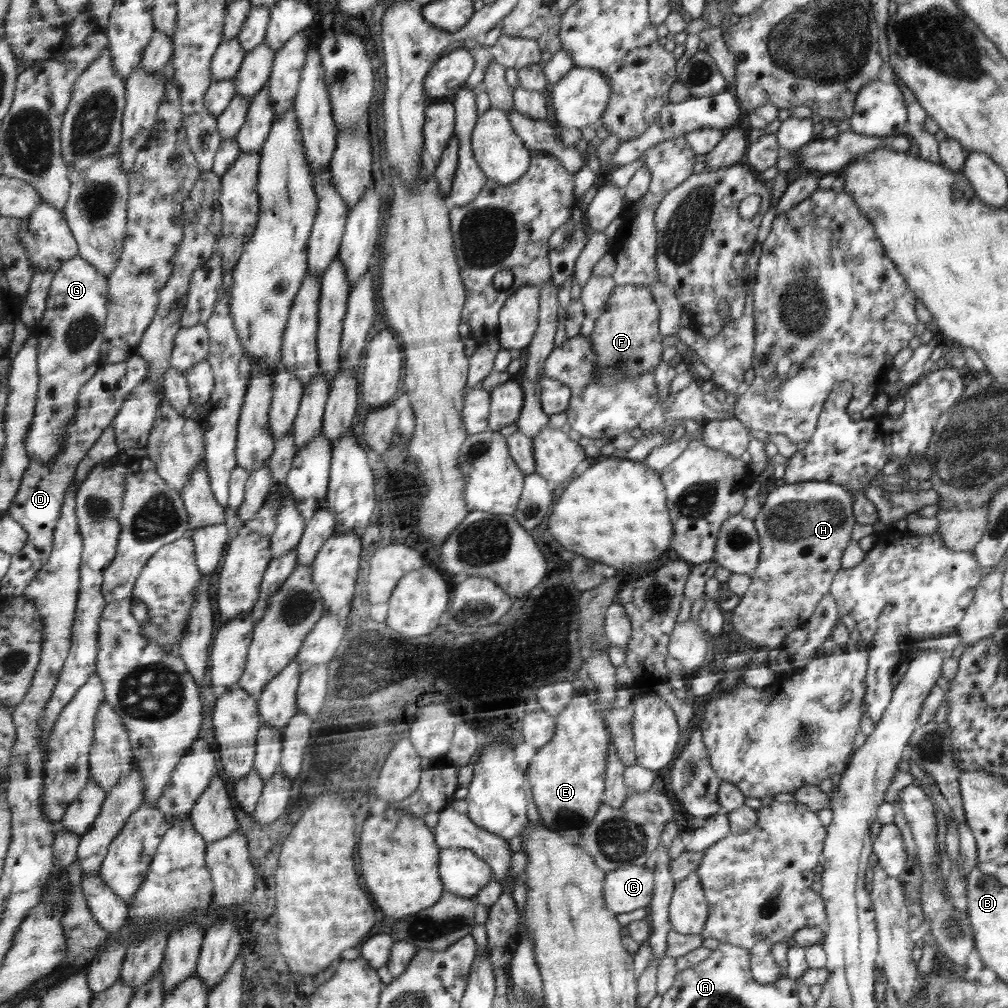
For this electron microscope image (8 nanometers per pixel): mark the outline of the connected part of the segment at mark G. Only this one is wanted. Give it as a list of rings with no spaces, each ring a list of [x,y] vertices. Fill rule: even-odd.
[[[80,255],[72,260],[64,262],[63,266],[53,274],[53,280],[49,289],[46,310],[42,316],[42,322],[37,326],[37,371],[39,385],[37,388],[37,400],[34,419],[32,419],[29,431],[25,436],[25,451],[32,461],[48,464],[59,453],[61,440],[68,423],[74,418],[78,410],[80,389],[103,366],[100,362],[100,351],[104,343],[103,333],[107,317],[106,304],[108,302],[108,277],[96,271],[86,259]]]

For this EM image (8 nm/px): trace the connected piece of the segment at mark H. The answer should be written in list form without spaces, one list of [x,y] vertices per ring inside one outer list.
[[[810,480],[785,484],[768,494],[753,523],[760,543],[760,560],[739,604],[726,614],[726,630],[770,649],[780,647],[793,630],[806,626],[818,602],[826,594],[831,594],[836,573],[845,569],[842,568],[842,555],[850,540],[856,538],[856,526],[860,526],[855,515],[855,494],[845,484],[835,482]]]

